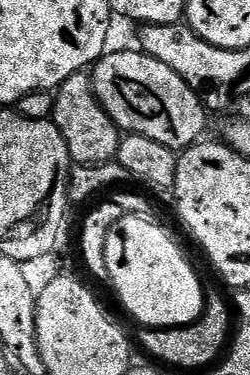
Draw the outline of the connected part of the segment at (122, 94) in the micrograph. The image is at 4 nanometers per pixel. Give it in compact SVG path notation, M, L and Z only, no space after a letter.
M142 49L131 52L119 52L116 55L103 55L93 67L95 95L100 104L120 131L127 134L149 136L149 140L157 140L157 144L165 144L165 148L182 152L189 146L195 145L204 137L203 129L207 126L209 111L203 101L169 68L169 64L161 64L153 56L143 53Z

